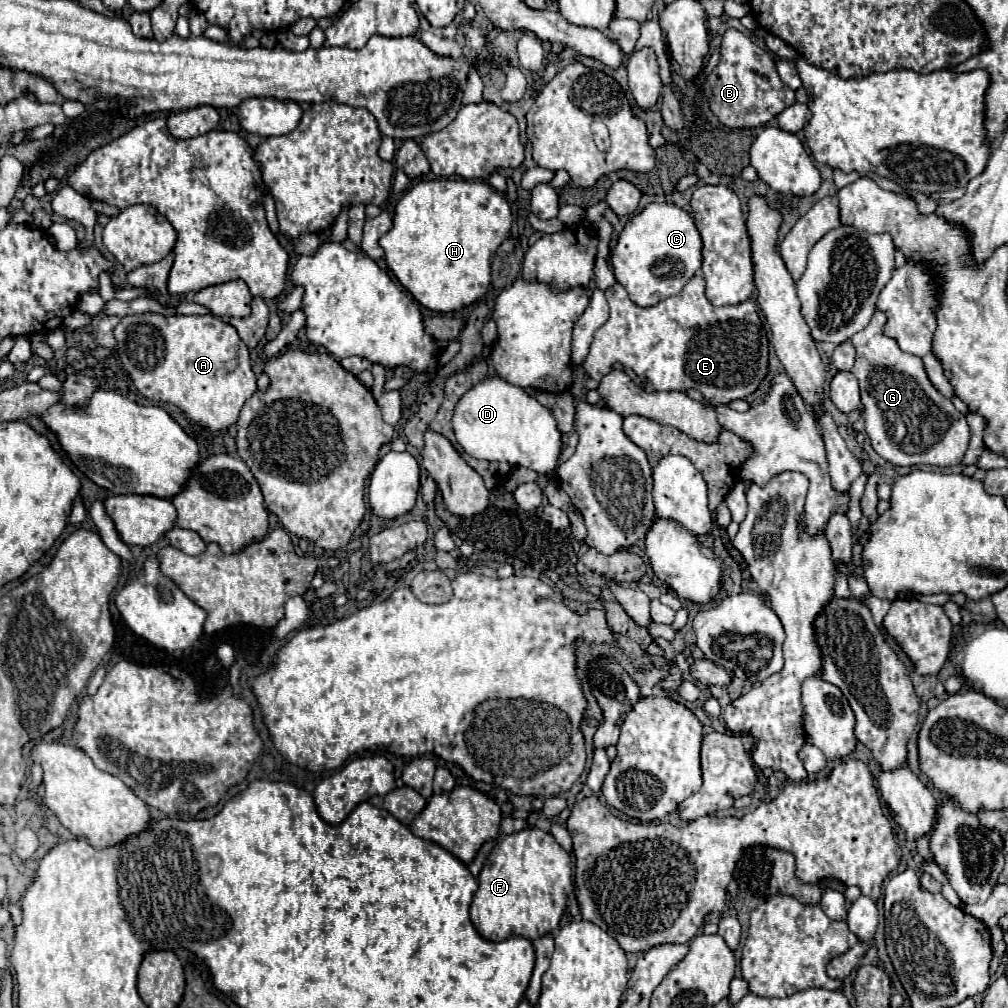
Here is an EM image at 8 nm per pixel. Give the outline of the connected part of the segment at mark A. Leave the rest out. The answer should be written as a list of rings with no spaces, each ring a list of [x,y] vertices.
[[[125,316],[115,328],[119,358],[137,390],[153,402],[171,402],[199,428],[229,434],[243,404],[257,392],[249,348],[237,330],[213,316]]]

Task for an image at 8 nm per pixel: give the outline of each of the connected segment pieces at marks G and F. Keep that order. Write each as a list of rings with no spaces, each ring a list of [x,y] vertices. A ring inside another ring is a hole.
[[[877,312],[871,322],[851,338],[857,350],[853,374],[861,386],[865,430],[873,450],[897,466],[961,464],[971,436],[965,416],[955,410],[949,398],[933,388],[921,358],[905,354],[895,340],[883,334],[883,322],[885,314]]]
[[[535,826],[523,828],[497,842],[479,874],[479,890],[471,904],[471,920],[487,940],[503,940],[511,934],[535,940],[559,928],[559,920],[573,892],[573,862],[569,852]]]

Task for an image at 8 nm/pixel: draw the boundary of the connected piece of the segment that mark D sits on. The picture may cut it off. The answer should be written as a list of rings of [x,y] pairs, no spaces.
[[[493,376],[467,390],[453,412],[453,432],[461,448],[477,460],[509,462],[511,466],[531,468],[539,474],[555,470],[561,454],[561,434],[549,408],[539,404],[523,388]]]

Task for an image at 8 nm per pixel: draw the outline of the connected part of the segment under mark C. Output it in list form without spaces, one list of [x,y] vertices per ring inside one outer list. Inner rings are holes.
[[[651,202],[639,214],[631,216],[625,222],[623,232],[619,234],[619,240],[611,252],[613,274],[615,280],[627,290],[631,302],[635,302],[641,308],[649,308],[655,306],[659,300],[665,300],[681,292],[681,288],[689,282],[689,278],[701,268],[701,248],[703,248],[701,236],[695,228],[693,218],[685,210],[669,202]]]

